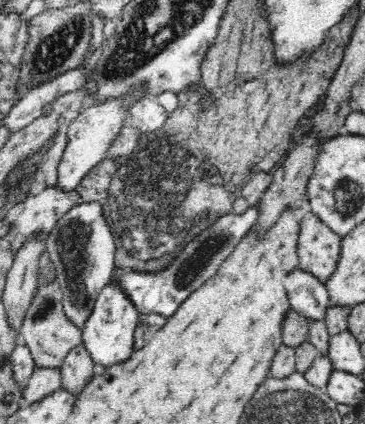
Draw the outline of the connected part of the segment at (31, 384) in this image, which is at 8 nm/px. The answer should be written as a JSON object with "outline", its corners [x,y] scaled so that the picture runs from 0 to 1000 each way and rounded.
{"outline":[[[104,866],[63,906],[63,950],[112,946],[140,925],[164,917],[164,910],[164,870],[159,866]]]}

